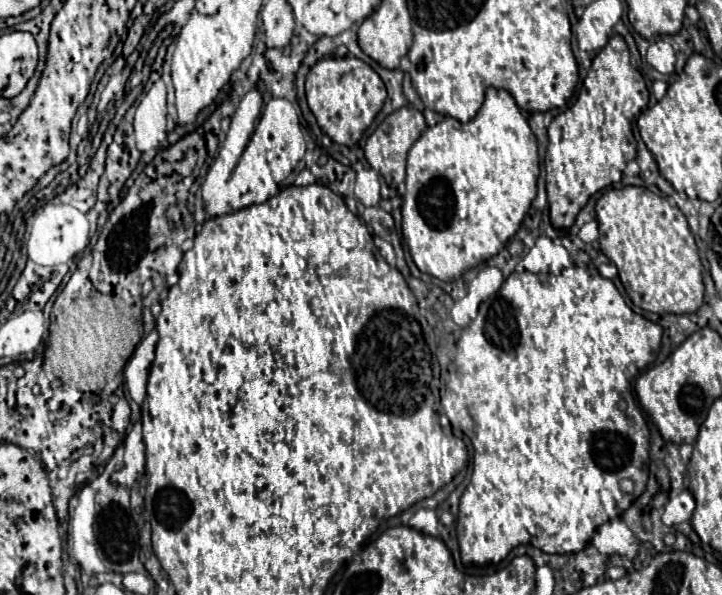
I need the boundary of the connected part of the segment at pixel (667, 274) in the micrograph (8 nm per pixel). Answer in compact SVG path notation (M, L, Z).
M625 186L607 190L595 206L600 250L617 266L625 292L647 312L691 314L703 304L703 266L687 218L667 198L647 188Z

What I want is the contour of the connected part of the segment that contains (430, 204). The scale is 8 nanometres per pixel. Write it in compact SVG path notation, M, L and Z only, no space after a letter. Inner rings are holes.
M487 88L485 102L467 124L445 118L427 128L407 156L407 192L403 196L403 240L417 268L443 282L453 282L467 270L499 254L519 230L535 194L539 176L537 140L519 106L507 90Z

